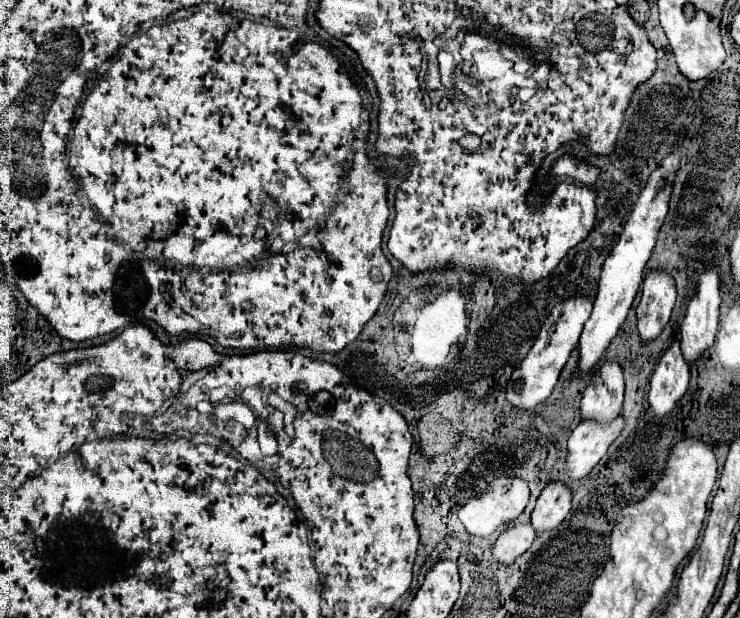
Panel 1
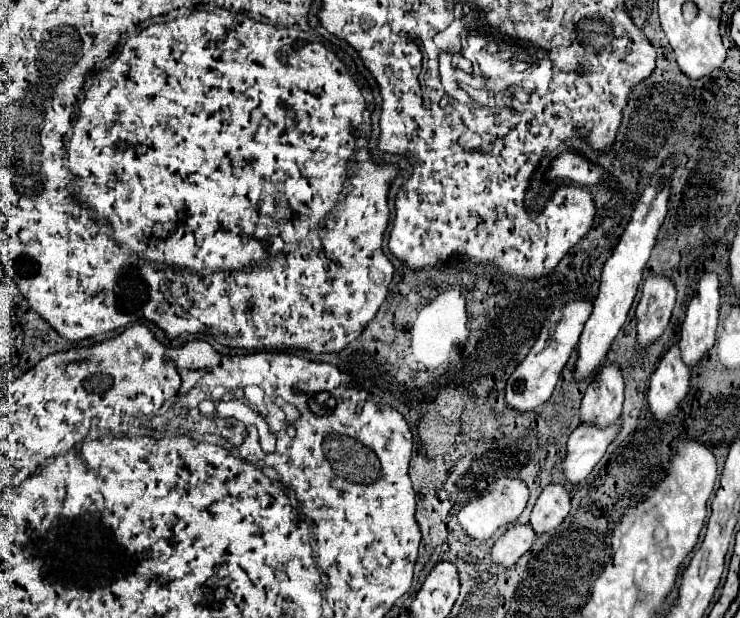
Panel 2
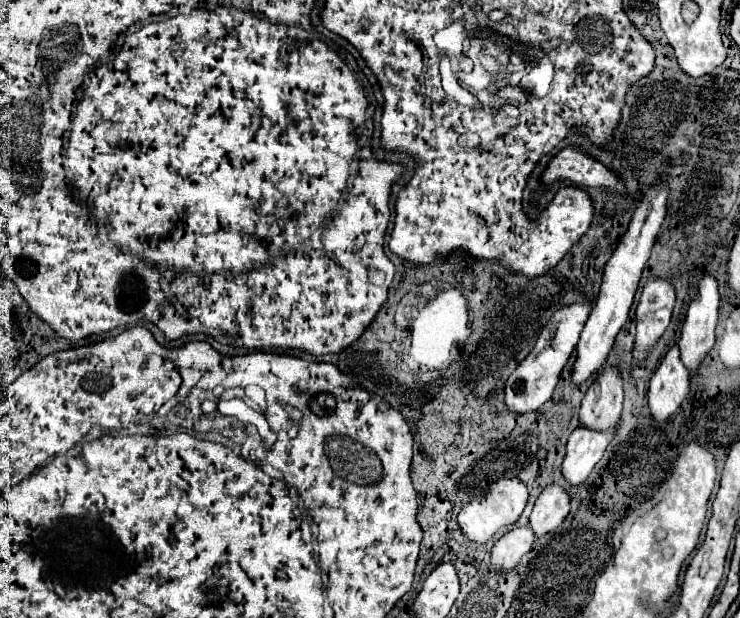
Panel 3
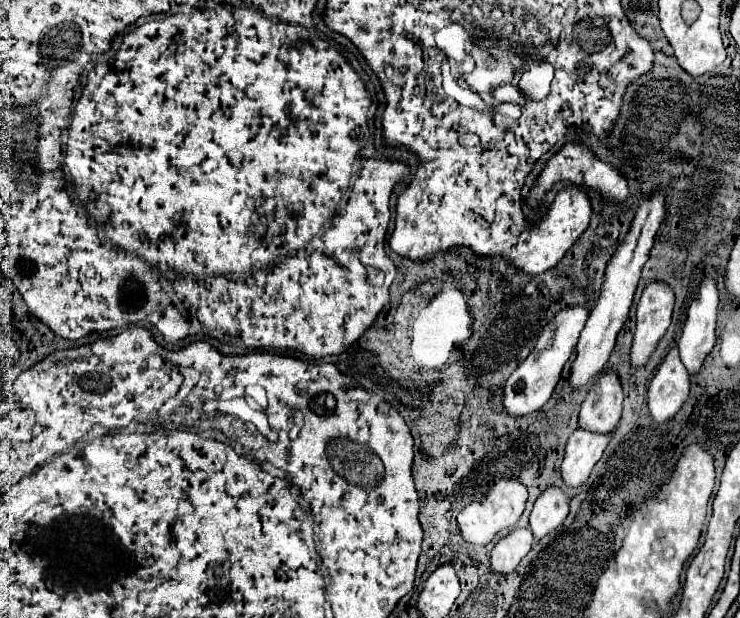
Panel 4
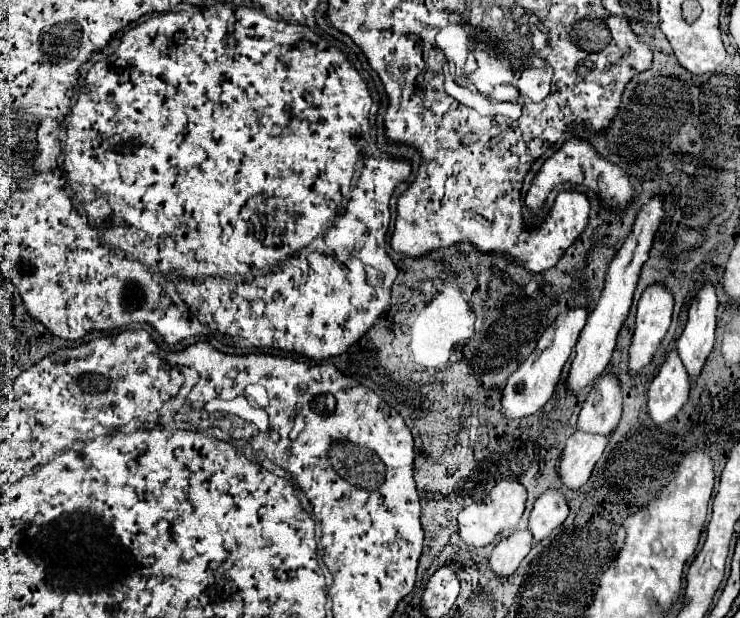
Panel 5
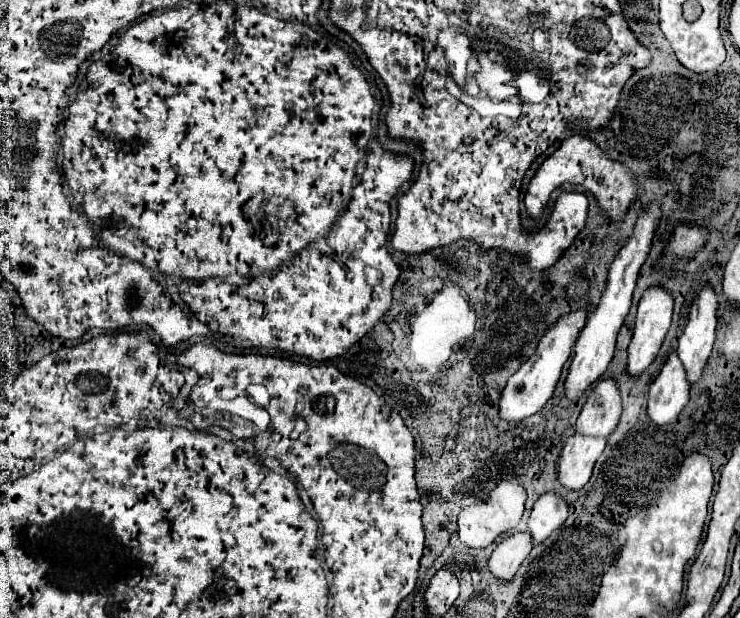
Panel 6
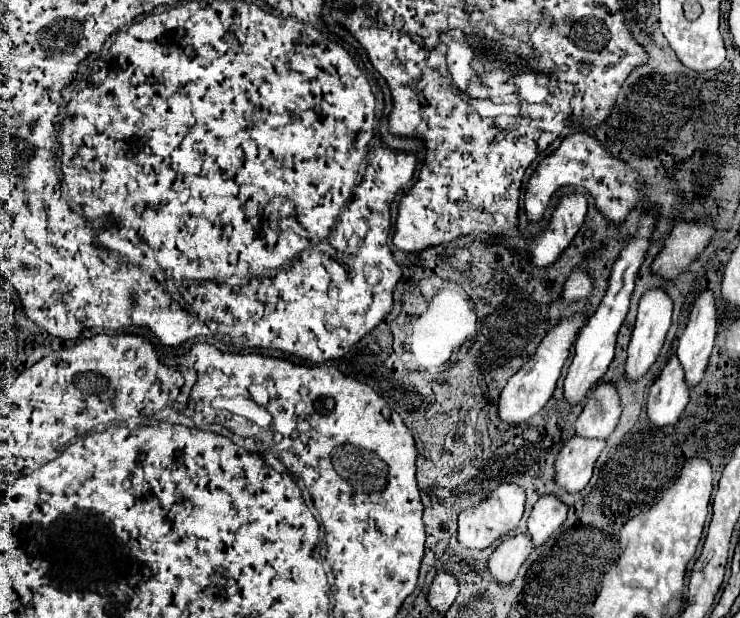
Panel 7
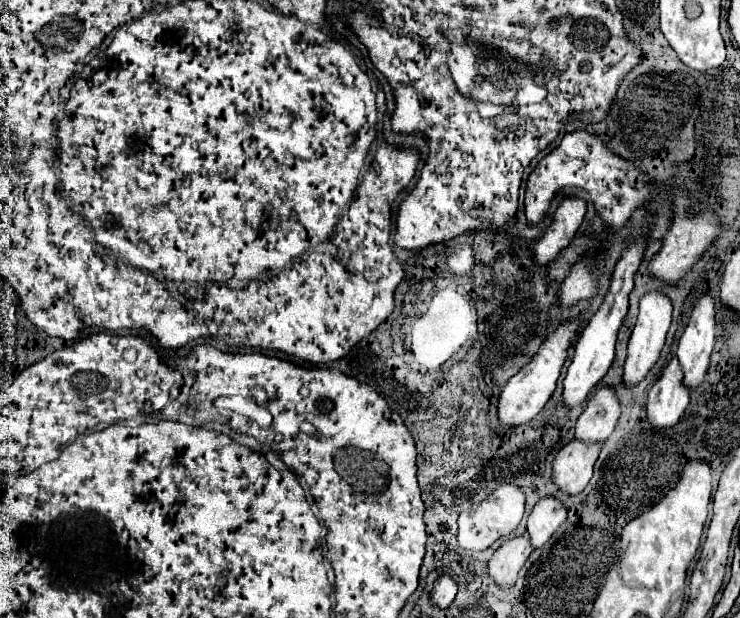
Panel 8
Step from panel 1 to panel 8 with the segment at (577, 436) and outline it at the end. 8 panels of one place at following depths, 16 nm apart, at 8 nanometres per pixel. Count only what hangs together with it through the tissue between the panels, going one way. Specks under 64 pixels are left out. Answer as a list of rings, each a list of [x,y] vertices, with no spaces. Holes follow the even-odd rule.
[[[578,440],[568,442],[552,464],[552,482],[568,496],[580,494],[592,478],[600,450],[602,444],[584,444]]]

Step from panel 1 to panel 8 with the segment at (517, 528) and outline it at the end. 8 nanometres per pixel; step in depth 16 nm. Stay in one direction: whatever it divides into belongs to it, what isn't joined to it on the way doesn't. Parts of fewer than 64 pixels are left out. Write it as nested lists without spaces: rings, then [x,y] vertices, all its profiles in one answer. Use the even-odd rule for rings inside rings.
[[[518,536],[504,542],[488,562],[490,580],[494,580],[496,586],[502,590],[510,590],[516,584],[516,576],[526,564],[530,552],[532,546],[526,536]]]

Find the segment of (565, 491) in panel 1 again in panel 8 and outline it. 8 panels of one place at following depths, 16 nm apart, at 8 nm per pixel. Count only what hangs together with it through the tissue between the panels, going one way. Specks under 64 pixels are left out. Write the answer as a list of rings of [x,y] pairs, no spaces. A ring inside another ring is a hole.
[[[542,498],[528,518],[528,536],[532,548],[542,548],[552,538],[552,534],[562,526],[564,520],[566,508],[554,498]]]

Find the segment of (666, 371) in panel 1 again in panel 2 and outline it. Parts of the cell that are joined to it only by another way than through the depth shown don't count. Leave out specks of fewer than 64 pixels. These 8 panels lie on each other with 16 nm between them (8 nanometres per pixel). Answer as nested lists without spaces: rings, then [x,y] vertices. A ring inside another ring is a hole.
[[[674,344],[664,354],[656,372],[650,378],[648,406],[656,420],[662,422],[672,412],[678,410],[680,402],[688,394],[688,382],[690,382],[690,370],[680,358],[678,344]]]

